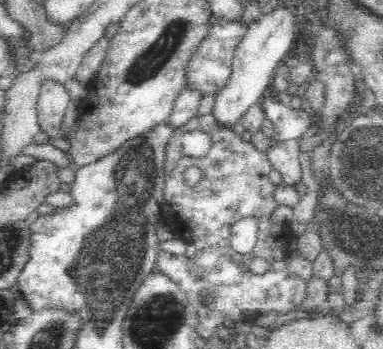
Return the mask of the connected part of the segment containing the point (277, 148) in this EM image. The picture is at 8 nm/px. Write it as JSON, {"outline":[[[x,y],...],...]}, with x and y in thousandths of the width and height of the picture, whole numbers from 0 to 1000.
{"outline":[[[781,395],[713,407],[695,438],[713,484],[739,507],[736,524],[744,533],[770,530],[786,519]]]}

